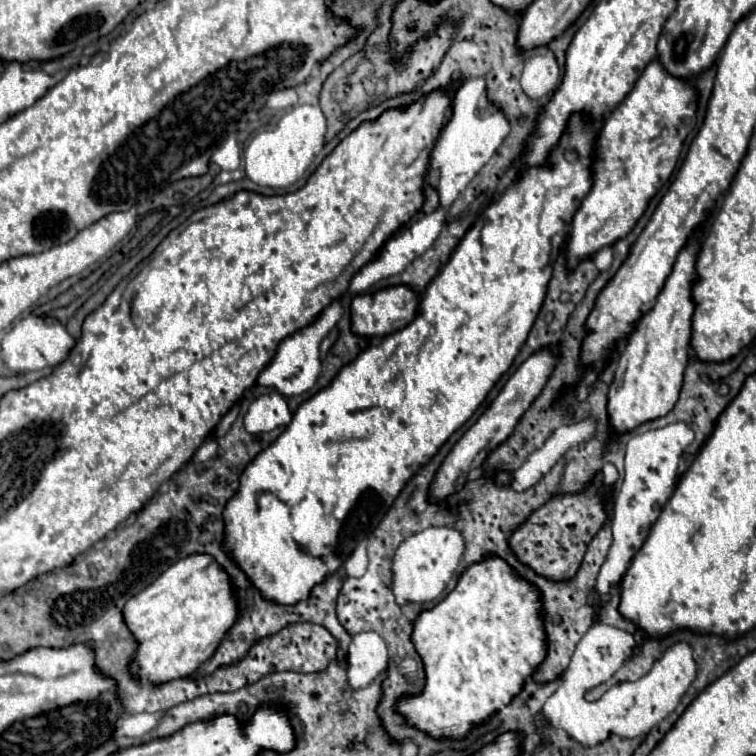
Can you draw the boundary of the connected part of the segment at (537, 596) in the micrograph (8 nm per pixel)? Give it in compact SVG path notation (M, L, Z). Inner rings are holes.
M487 555L459 575L455 589L443 601L415 617L411 643L423 661L425 687L419 695L401 695L395 711L405 717L409 727L437 741L459 741L475 725L489 723L497 711L509 705L545 659L541 593L505 559Z

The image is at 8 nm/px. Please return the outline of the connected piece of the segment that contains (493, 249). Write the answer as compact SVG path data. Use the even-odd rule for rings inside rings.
M573 115L565 135L561 137L559 145L549 155L547 165L527 169L523 173L523 177L515 179L507 187L507 191L501 195L501 199L497 203L493 203L483 213L483 217L477 221L477 225L473 225L465 233L463 241L457 245L457 249L451 255L451 259L447 261L447 265L439 271L439 275L425 289L425 293L419 301L419 307L417 307L417 317L405 329L383 337L377 345L371 345L361 355L357 355L351 363L347 363L339 371L339 375L333 379L333 383L329 387L321 389L311 399L307 399L295 411L293 421L287 425L287 429L267 449L263 449L253 461L249 461L249 465L245 467L245 473L241 473L241 477L239 477L237 493L229 499L229 505L225 505L225 541L221 543L221 549L227 553L227 557L243 573L247 573L251 585L255 589L259 589L259 593L261 593L261 597L265 597L265 601L273 601L277 605L295 605L297 601L309 597L309 593L313 591L311 589L313 585L319 585L325 577L329 577L329 573L335 573L345 563L345 559L353 553L353 549L375 531L379 521L385 517L385 513L389 511L389 507L397 499L399 491L407 485L409 477L413 477L413 473L417 473L417 469L421 469L421 465L425 465L425 461L429 461L441 449L441 445L477 411L477 407L485 401L485 397L493 389L493 385L511 367L517 351L525 343L529 329L531 329L531 325L533 325L533 321L543 305L547 283L551 279L551 269L553 269L555 259L559 257L561 245L565 243L565 239L569 235L571 219L573 219L575 211L579 209L583 197L591 189L591 169L589 167L591 167L595 137L597 137L597 133L593 131L593 127L589 125L589 121L585 117ZM567 151L577 151L577 161L567 161L565 159Z

